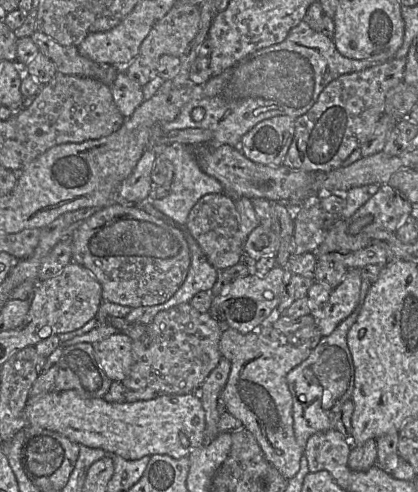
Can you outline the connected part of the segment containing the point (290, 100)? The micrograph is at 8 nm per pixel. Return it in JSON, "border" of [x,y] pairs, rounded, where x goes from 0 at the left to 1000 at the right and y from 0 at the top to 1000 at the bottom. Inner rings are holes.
{"border":[[[722,41],[672,87],[596,110],[526,152],[476,171],[486,177],[486,195],[447,207],[426,236],[388,258],[400,268],[495,262],[510,270],[500,295],[543,293],[572,301],[581,274],[620,248],[675,234],[708,242],[744,222],[778,175],[799,161],[911,128],[816,112],[792,79]],[[471,220],[490,226],[478,246],[459,238],[459,226]]]}

